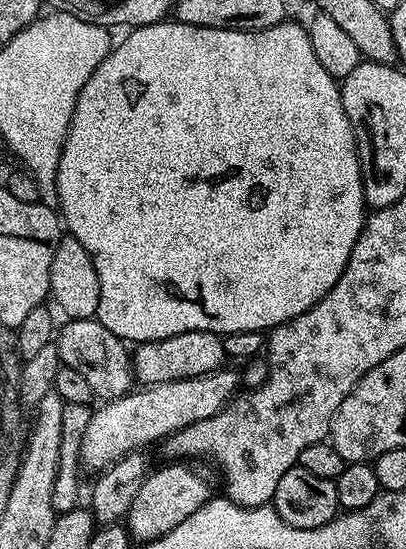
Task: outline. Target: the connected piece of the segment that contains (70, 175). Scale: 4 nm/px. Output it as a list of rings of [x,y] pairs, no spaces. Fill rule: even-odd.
[[[164,19],[152,25],[132,28],[128,33],[131,34],[120,45],[118,42],[107,54],[106,59],[99,64],[97,71],[93,71],[93,75],[89,75],[89,83],[85,83],[85,87],[81,87],[73,111],[71,126],[61,151],[61,163],[57,167],[57,195],[59,196],[57,209],[61,214],[62,224],[65,226],[66,232],[75,237],[77,243],[81,243],[81,247],[85,247],[85,251],[89,251],[89,255],[93,259],[93,267],[97,267],[97,279],[101,283],[101,299],[95,317],[106,329],[113,331],[113,335],[117,335],[120,341],[142,343],[169,339],[173,335],[181,335],[189,331],[209,331],[220,335],[233,331],[263,333],[309,311],[335,286],[337,279],[341,279],[341,275],[349,263],[349,255],[363,230],[363,222],[369,206],[363,194],[363,168],[359,166],[359,146],[355,144],[355,132],[349,123],[349,115],[345,115],[340,82],[331,77],[329,71],[325,71],[325,67],[321,67],[321,62],[317,60],[317,54],[313,51],[313,43],[309,43],[306,28],[302,24],[298,25],[294,19],[288,19],[264,29],[214,29],[200,25],[186,25],[185,22],[174,19]]]

